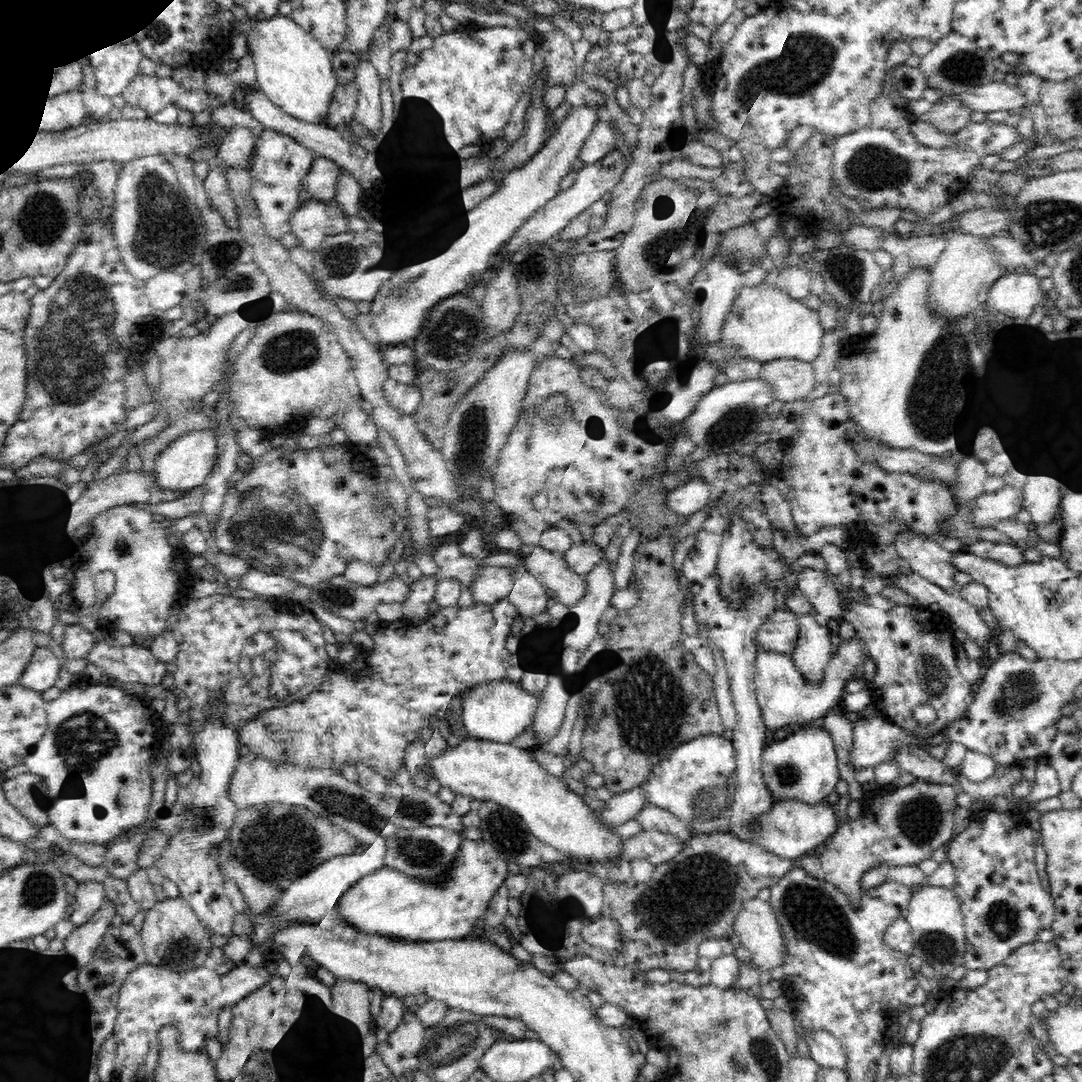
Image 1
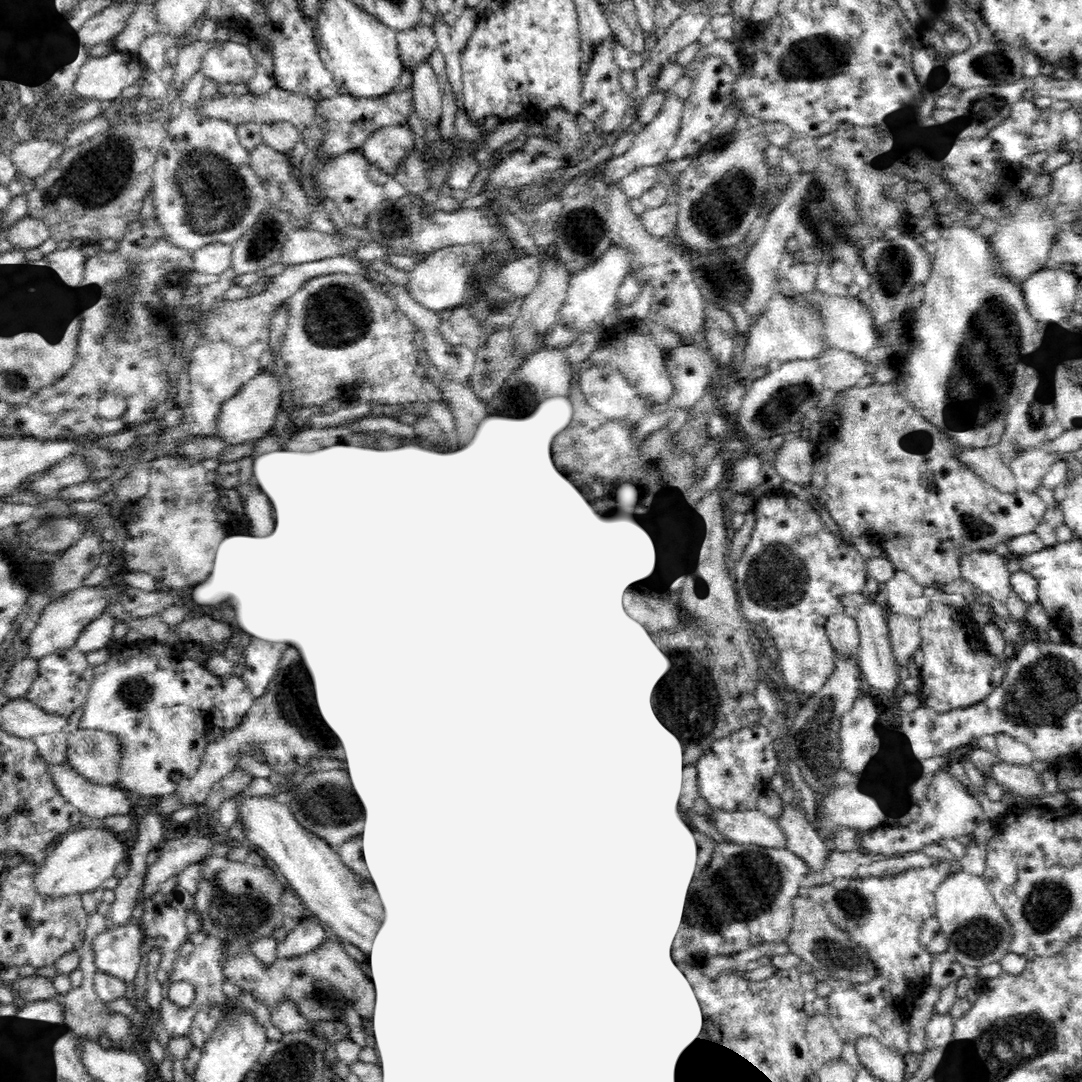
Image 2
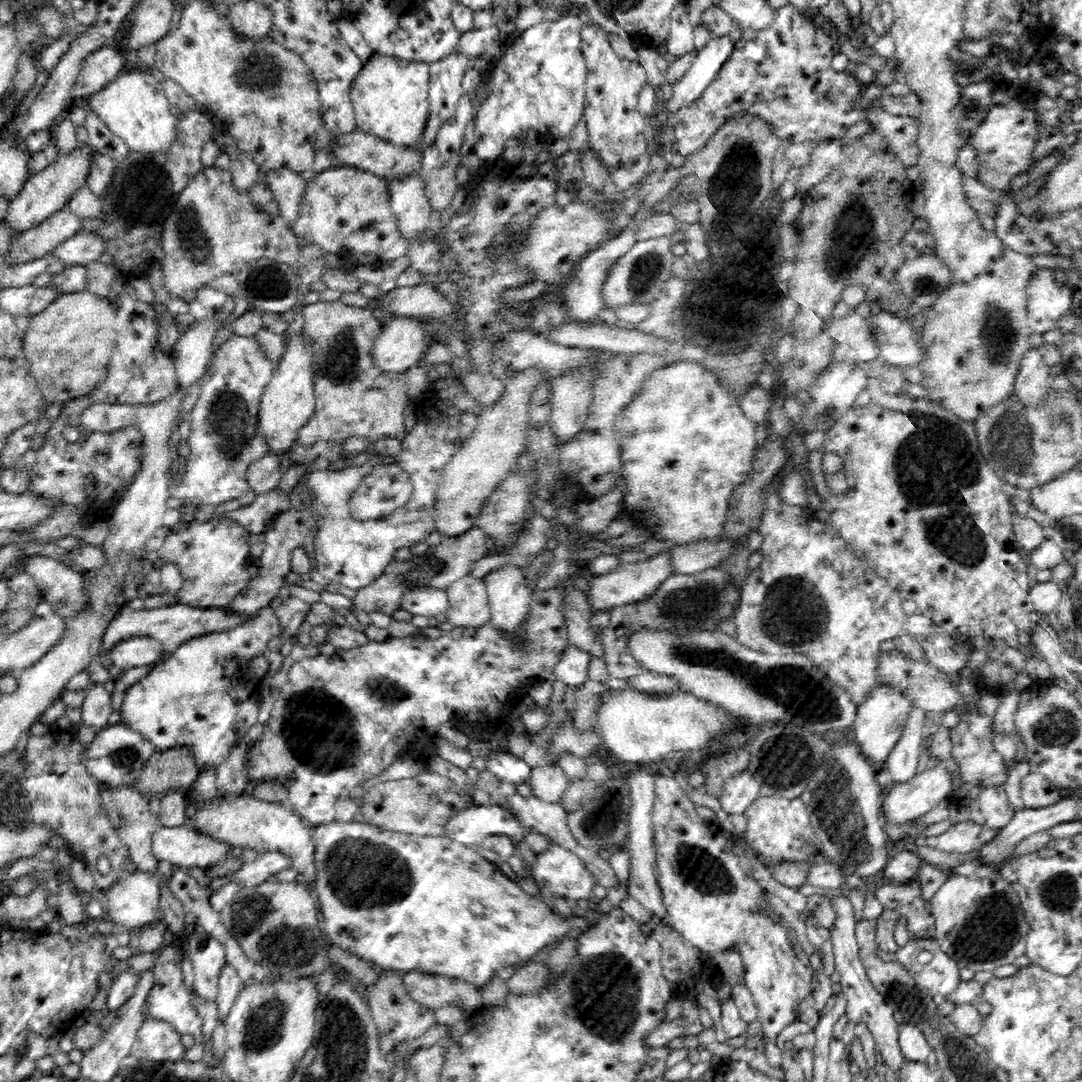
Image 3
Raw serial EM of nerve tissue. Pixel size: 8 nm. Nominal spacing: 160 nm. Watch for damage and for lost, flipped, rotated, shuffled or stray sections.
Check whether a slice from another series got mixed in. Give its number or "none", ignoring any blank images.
none

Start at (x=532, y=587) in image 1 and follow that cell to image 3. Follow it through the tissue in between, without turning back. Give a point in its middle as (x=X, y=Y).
(x=572, y=670)

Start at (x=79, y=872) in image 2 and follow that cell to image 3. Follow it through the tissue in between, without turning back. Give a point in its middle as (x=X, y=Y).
(x=135, y=900)

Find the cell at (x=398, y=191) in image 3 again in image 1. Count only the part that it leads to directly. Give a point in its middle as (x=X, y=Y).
(x=321, y=180)

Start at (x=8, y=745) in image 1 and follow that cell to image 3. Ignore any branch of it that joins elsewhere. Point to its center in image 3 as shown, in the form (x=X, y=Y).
(x=97, y=705)

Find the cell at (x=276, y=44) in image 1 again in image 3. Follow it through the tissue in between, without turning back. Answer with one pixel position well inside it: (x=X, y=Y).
(x=392, y=101)

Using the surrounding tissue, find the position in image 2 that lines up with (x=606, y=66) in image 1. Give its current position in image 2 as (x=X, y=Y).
(x=658, y=38)

